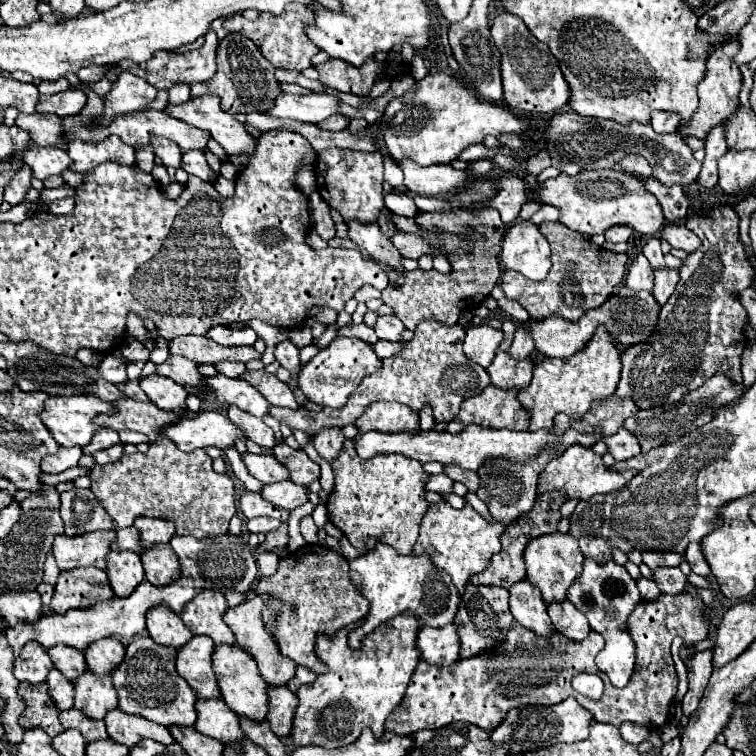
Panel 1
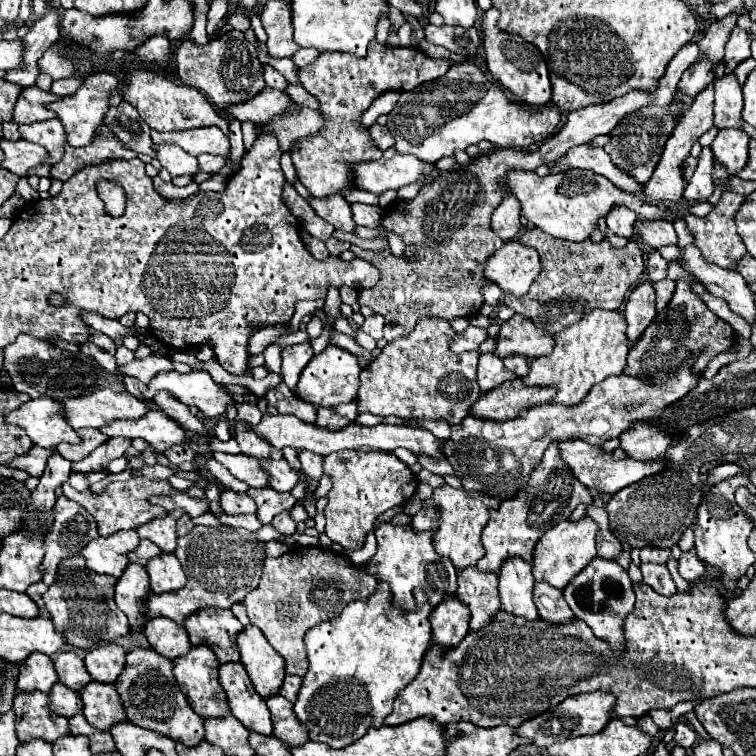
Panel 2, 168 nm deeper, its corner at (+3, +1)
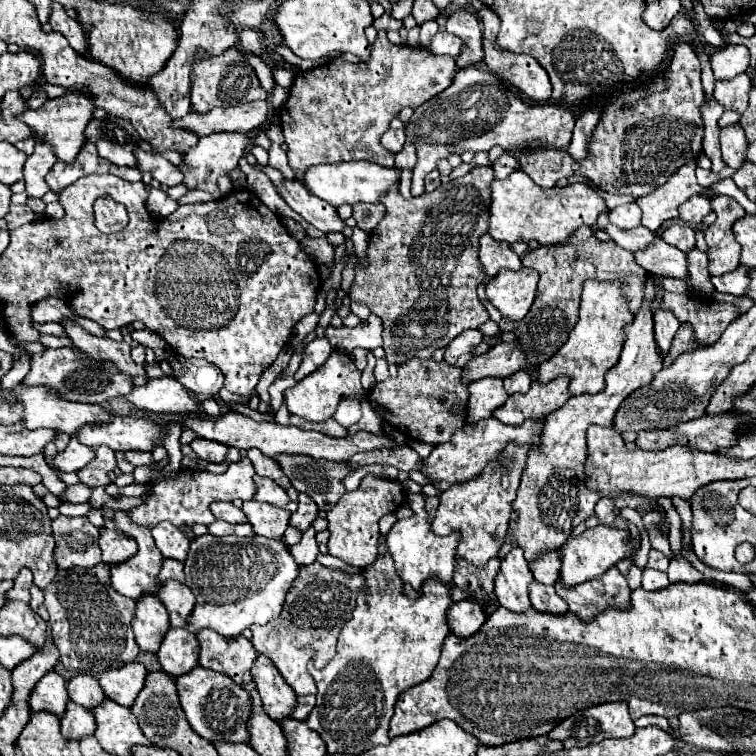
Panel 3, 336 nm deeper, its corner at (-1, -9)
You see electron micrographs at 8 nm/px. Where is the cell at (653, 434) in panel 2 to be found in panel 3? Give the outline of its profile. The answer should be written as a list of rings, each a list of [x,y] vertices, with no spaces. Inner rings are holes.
[[[724,413],[724,415],[702,415],[700,419],[694,419],[694,421],[686,421],[686,423],[680,423],[672,429],[656,429],[656,431],[640,431],[638,437],[636,437],[636,445],[638,449],[648,449],[648,451],[662,451],[666,447],[672,447],[672,445],[684,445],[684,447],[694,447],[698,451],[716,451],[720,447],[730,447],[736,443],[736,429],[746,429],[750,427],[752,423],[746,419],[746,417],[740,417],[740,415],[732,415],[732,413]]]

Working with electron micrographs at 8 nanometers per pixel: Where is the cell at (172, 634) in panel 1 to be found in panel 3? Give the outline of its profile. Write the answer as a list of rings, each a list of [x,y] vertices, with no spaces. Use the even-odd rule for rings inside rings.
[[[172,627],[166,631],[156,655],[162,665],[162,671],[170,673],[172,677],[178,677],[198,665],[198,653],[200,647],[196,635],[186,629]]]

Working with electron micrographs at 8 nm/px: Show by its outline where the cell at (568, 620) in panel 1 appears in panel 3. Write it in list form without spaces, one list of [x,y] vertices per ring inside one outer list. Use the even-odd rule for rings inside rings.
[[[534,581],[530,585],[530,601],[532,607],[540,613],[552,613],[552,615],[564,615],[568,613],[568,605],[566,601],[562,601],[552,585],[542,585],[538,581]]]

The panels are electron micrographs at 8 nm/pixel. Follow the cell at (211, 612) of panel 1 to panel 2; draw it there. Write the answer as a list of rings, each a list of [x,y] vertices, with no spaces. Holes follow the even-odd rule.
[[[202,609],[184,621],[192,645],[208,645],[220,663],[240,661],[236,645],[238,633],[244,629],[232,611],[224,609]]]

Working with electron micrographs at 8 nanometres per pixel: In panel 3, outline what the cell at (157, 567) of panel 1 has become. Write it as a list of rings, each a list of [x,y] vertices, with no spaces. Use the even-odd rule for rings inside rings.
[[[166,581],[166,583],[162,583],[158,597],[162,599],[164,607],[170,613],[170,625],[172,627],[184,627],[188,615],[194,609],[194,603],[196,603],[194,593],[184,583]]]

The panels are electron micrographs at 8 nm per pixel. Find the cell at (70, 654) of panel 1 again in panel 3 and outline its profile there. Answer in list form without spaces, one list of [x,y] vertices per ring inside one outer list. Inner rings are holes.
[[[78,673],[68,681],[68,695],[74,703],[78,703],[86,709],[100,705],[104,699],[98,679],[94,675],[86,675],[86,673]]]

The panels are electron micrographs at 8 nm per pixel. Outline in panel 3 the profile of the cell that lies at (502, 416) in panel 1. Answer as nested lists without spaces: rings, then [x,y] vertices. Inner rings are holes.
[[[558,377],[546,385],[534,381],[528,393],[510,395],[508,401],[494,411],[494,417],[500,423],[512,425],[518,425],[526,419],[542,419],[552,411],[564,407],[570,397],[572,395],[568,391],[568,377]]]

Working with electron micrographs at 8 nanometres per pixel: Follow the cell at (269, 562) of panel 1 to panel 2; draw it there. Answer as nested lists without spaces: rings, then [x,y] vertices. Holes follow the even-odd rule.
[[[268,541],[268,543],[266,543],[266,555],[268,555],[268,557],[284,555],[288,549],[290,549],[290,545],[280,543],[280,541]]]

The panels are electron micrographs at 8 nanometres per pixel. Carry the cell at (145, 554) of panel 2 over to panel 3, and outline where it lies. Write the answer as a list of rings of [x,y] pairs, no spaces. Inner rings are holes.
[[[164,559],[162,561],[162,571],[158,573],[158,581],[166,583],[168,579],[176,579],[176,581],[184,581],[184,563],[176,561],[176,559]]]

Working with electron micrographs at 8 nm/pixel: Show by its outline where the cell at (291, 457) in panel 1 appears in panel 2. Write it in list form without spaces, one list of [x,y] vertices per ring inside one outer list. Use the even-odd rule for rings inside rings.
[[[282,459],[282,461],[262,461],[260,467],[270,475],[268,487],[272,487],[278,493],[292,491],[292,487],[298,483],[300,475],[288,465],[286,459]]]

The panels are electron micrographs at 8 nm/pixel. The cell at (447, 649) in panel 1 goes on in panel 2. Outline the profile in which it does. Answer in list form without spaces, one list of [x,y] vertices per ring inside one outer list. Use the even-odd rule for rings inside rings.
[[[448,597],[438,607],[434,607],[430,615],[434,643],[454,647],[468,633],[470,609],[456,597]]]

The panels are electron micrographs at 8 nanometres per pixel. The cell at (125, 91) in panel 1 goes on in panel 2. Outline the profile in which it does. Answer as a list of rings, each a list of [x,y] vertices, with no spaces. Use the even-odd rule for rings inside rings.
[[[94,71],[92,75],[84,77],[80,89],[72,95],[66,95],[54,103],[48,103],[46,109],[54,111],[56,117],[60,119],[60,123],[64,125],[64,131],[66,131],[66,139],[72,147],[82,147],[82,145],[88,145],[92,139],[94,139],[94,133],[96,129],[102,125],[102,113],[106,113],[106,109],[110,107],[108,105],[108,97],[110,97],[110,91],[112,89],[122,89],[122,79],[114,77],[112,73],[108,71]]]

